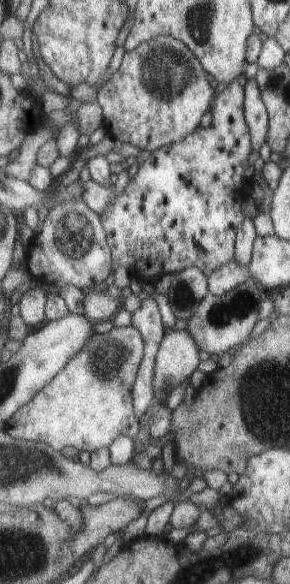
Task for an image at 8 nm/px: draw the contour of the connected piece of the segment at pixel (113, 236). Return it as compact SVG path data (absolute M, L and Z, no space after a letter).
M234 80L230 83L230 87L219 93L214 101L214 107L212 113L214 120L209 127L200 127L196 132L191 133L184 141L176 144L165 145L164 148L148 153L147 160L140 167L140 172L137 177L134 178L132 183L126 189L126 193L122 197L118 197L118 201L114 204L110 204L110 207L103 213L104 225L106 226L109 242L113 249L115 257L115 269L125 267L131 274L133 271L140 271L142 269L142 261L152 267L152 265L166 265L164 267L164 275L177 274L186 271L193 267L199 267L202 271L205 271L211 276L217 269L220 269L226 264L232 263L237 259L237 241L239 233L243 229L243 225L248 219L246 215L246 201L252 197L254 193L254 187L252 183L257 181L256 177L248 177L248 171L250 171L250 161L252 161L252 155L256 151L255 139L253 138L253 130L250 127L247 118L247 86L242 85L240 81Z

